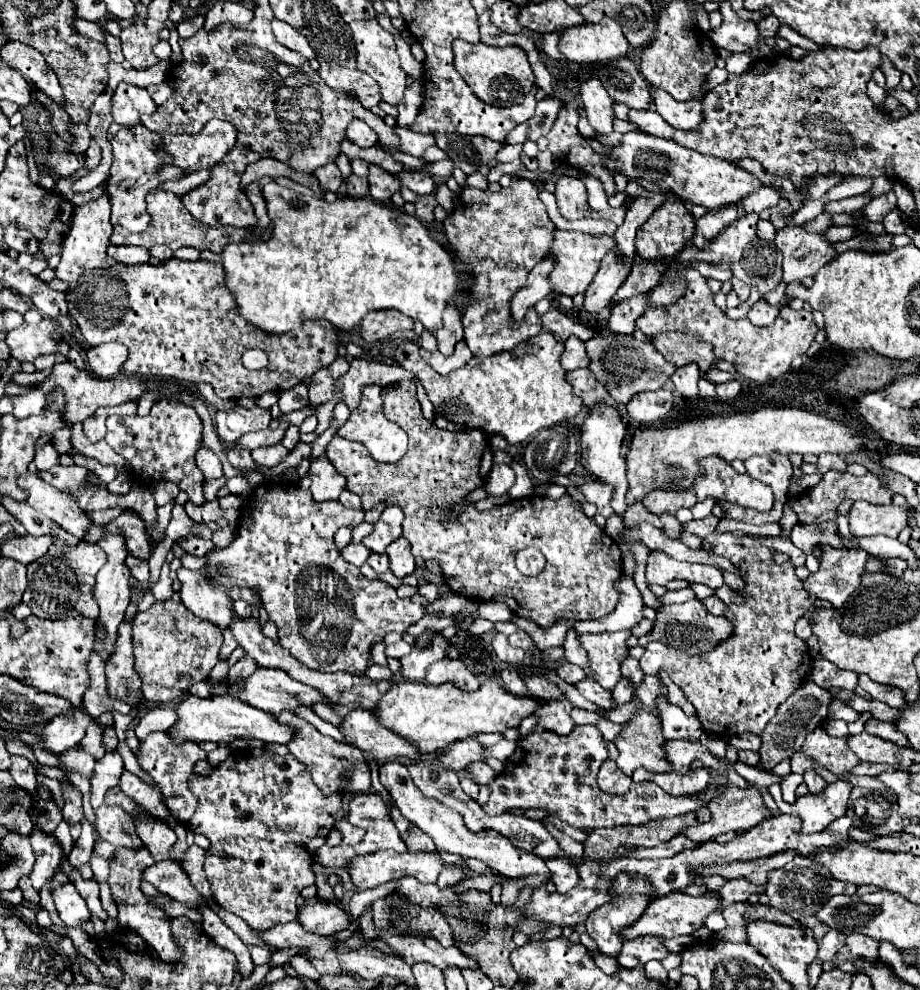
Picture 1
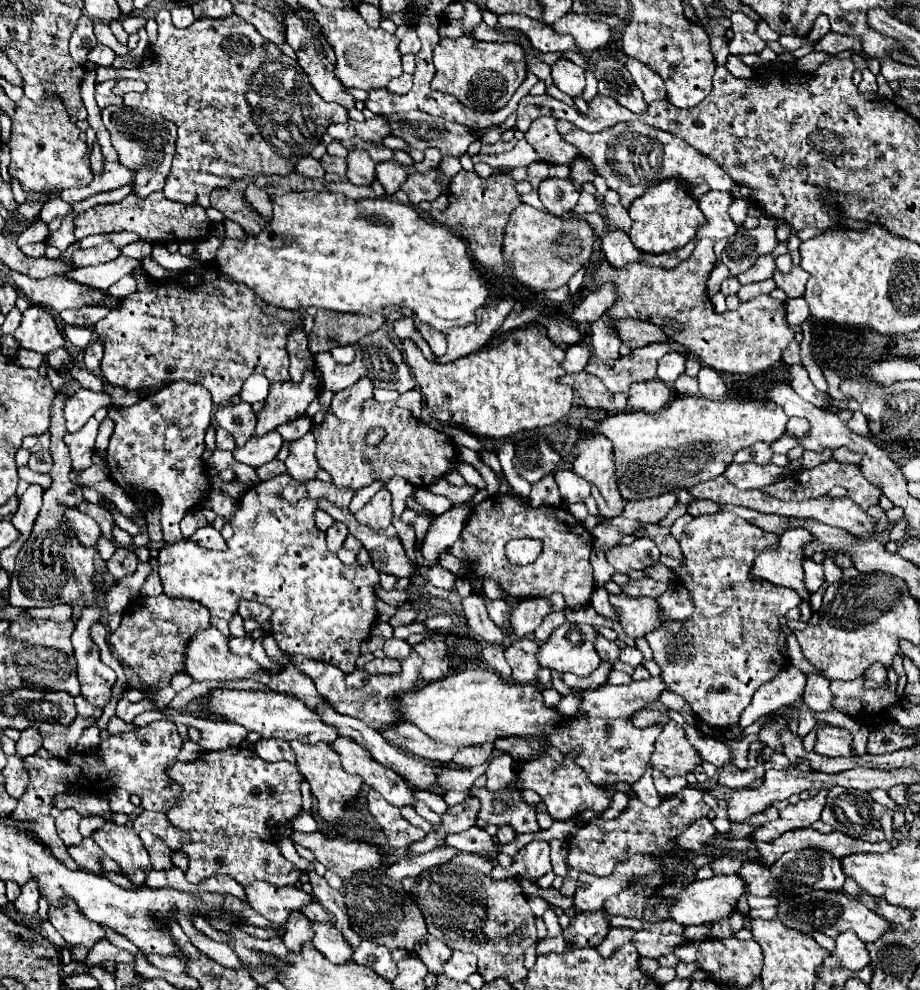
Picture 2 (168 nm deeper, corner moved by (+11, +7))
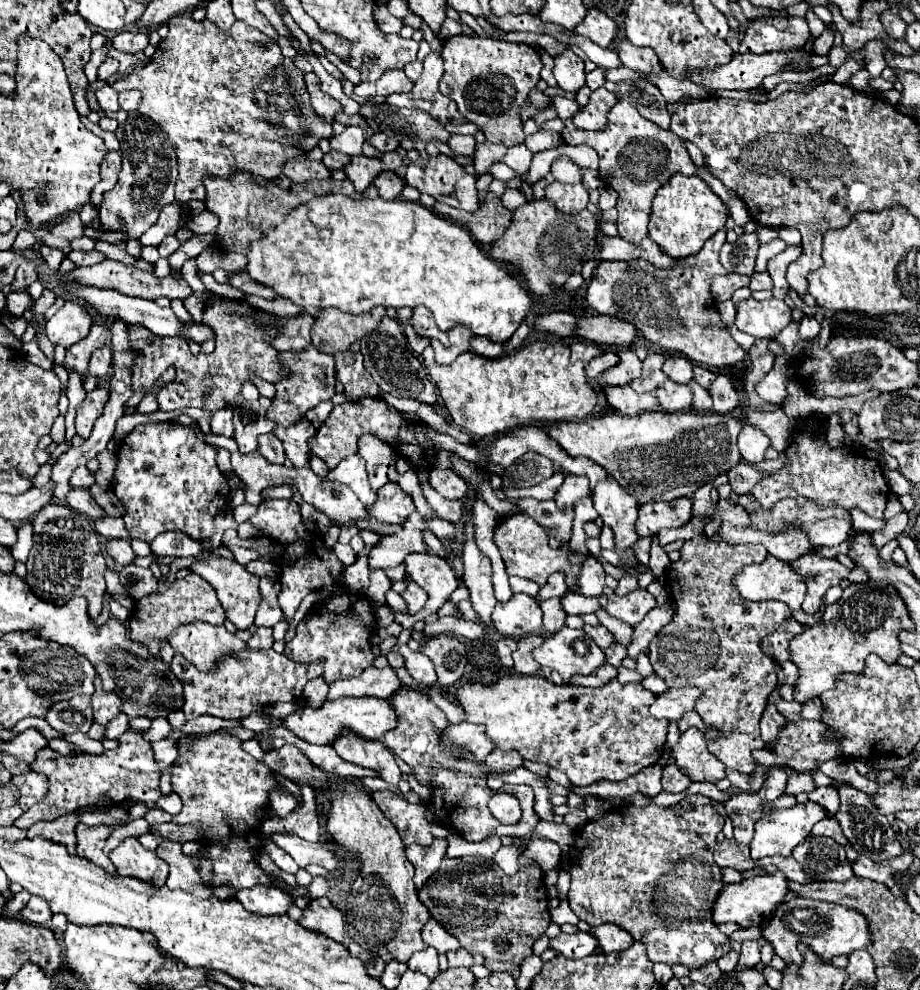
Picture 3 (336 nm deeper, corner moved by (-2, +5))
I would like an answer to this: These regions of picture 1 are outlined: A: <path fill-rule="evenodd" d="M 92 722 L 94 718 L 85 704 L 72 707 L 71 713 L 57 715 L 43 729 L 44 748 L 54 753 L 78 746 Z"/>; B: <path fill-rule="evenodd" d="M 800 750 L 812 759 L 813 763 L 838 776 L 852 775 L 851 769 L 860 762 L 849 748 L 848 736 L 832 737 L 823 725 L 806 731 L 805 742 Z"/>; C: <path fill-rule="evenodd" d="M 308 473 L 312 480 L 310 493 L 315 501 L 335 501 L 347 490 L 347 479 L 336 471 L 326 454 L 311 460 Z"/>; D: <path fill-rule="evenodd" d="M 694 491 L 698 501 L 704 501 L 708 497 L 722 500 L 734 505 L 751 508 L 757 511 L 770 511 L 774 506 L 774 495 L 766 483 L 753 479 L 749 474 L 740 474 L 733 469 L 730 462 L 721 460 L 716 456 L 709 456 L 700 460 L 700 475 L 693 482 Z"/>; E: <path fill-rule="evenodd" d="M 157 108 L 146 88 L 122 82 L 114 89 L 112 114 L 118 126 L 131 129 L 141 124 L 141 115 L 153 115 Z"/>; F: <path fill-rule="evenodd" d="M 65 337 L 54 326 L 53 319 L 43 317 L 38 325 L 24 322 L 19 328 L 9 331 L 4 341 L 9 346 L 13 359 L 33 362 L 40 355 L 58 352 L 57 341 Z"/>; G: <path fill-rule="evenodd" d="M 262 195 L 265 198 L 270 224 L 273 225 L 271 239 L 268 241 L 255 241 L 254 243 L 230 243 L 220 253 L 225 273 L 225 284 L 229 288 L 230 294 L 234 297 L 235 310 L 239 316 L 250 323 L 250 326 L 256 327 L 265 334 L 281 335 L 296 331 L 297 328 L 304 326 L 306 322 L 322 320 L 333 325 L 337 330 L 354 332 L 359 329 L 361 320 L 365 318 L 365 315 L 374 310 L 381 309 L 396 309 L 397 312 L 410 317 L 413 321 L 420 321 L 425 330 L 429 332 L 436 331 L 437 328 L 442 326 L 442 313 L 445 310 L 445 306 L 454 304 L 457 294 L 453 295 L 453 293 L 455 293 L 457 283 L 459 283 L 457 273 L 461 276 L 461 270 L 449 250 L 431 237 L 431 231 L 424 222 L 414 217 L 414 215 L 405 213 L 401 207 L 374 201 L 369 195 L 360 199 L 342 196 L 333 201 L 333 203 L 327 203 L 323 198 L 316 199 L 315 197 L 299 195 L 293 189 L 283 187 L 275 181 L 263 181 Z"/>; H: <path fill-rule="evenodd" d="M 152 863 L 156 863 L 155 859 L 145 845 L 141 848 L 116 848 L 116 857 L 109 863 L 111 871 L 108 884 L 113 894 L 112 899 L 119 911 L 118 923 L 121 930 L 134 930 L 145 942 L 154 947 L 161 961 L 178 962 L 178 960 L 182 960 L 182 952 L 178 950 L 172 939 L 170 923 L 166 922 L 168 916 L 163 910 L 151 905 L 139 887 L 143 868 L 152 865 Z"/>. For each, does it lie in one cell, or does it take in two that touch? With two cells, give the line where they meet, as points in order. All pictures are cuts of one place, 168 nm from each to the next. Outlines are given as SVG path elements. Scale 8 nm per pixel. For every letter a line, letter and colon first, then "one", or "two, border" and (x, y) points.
A: one
B: one
C: one
D: one
E: one
F: one
G: one
H: one

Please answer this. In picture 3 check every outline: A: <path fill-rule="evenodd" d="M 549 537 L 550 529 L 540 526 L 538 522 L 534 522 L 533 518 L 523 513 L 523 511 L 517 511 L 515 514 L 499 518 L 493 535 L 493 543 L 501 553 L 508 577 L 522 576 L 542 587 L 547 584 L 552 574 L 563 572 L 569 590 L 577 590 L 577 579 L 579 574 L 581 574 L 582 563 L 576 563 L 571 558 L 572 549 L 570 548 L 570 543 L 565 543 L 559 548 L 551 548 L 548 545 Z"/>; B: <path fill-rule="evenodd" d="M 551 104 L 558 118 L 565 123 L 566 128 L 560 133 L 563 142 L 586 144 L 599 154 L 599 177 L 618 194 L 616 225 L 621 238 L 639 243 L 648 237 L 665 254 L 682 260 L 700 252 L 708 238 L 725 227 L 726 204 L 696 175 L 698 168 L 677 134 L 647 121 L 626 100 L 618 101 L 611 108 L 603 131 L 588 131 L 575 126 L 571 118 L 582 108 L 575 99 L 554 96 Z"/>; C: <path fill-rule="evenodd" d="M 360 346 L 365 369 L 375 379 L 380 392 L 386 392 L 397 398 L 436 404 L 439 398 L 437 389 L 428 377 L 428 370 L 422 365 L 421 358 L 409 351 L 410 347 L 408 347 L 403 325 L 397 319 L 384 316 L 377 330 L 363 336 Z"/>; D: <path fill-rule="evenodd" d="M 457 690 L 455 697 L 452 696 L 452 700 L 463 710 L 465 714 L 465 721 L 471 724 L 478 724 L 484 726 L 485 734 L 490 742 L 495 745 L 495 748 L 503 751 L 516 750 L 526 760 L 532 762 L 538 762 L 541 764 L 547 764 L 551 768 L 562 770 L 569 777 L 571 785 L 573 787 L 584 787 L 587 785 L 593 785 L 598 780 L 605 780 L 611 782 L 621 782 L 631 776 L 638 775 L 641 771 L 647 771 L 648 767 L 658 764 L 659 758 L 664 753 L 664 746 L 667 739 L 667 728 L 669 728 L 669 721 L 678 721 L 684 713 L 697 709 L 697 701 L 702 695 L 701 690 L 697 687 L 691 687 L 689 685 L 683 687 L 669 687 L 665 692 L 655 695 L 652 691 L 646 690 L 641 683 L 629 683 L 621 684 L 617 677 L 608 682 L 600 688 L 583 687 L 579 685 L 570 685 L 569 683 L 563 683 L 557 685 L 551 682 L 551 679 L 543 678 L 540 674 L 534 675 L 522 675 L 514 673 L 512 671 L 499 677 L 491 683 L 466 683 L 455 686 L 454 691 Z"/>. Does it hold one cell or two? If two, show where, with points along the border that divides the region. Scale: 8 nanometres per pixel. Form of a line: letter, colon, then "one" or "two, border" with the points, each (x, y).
A: one
B: two, border (695, 175), (675, 173), (654, 194), (651, 199), (647, 224), (648, 236)
C: one
D: two, border (655, 695), (648, 711), (653, 716), (665, 718), (668, 721)

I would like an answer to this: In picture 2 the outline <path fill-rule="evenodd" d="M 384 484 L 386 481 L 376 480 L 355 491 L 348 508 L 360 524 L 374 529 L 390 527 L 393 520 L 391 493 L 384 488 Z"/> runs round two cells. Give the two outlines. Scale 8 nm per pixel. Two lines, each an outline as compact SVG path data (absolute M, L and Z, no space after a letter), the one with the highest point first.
M376 480L375 482L371 482L369 486L365 486L365 488L360 488L360 490L355 491L354 497L348 506L350 512L353 514L358 512L363 505L369 502L371 497L374 497L375 492L378 492L378 490L381 490L384 487L384 484L386 484L386 481Z
M383 487L375 492L374 497L371 497L369 502L354 515L360 524L374 529L385 529L389 528L392 523L392 513L391 493Z

